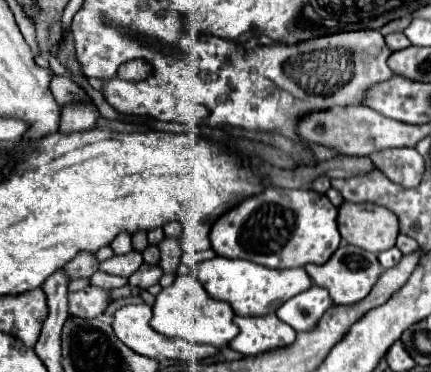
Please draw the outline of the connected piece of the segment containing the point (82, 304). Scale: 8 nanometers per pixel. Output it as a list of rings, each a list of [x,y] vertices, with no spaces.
[[[86,286],[84,290],[68,294],[70,314],[80,318],[96,318],[110,304],[110,292],[100,286]]]

